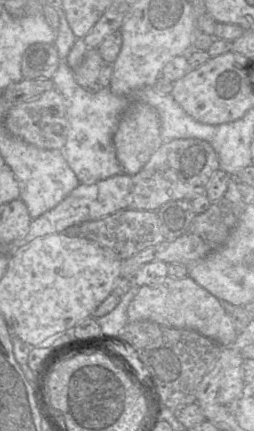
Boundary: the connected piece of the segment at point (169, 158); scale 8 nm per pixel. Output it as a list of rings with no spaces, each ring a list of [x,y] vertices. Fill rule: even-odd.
[[[185,138],[163,143],[148,162],[132,176],[129,208],[157,211],[169,201],[192,200],[205,194],[211,177],[219,169],[217,153],[205,140]]]

